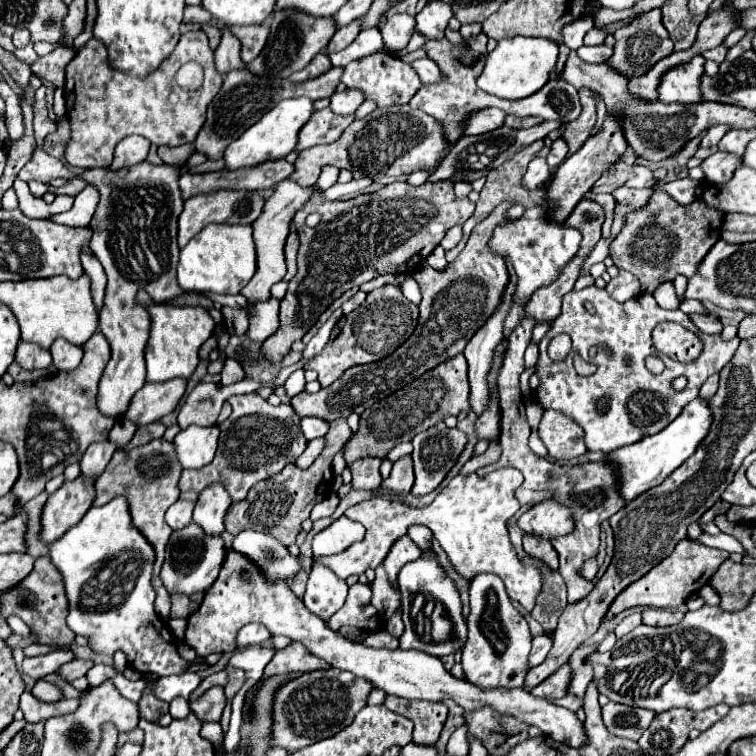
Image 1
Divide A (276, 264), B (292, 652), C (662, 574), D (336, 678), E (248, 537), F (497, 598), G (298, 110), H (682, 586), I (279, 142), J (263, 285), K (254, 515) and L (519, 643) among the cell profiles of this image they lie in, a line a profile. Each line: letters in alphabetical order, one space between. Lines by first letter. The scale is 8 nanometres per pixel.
A J
B
C H
D
E
F L
G I
K

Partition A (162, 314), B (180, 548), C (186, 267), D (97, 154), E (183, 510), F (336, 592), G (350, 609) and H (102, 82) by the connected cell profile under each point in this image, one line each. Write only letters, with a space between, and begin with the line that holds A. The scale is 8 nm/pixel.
A
B
C
D H
E
F
G

